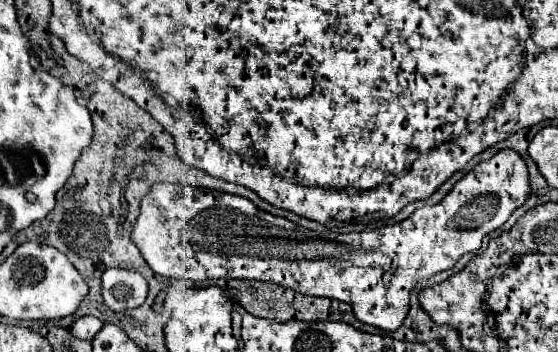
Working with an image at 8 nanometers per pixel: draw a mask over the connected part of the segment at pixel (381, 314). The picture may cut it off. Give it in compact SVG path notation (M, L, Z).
M500 150L488 162L480 162L470 170L454 188L434 206L418 208L410 218L382 226L378 230L364 230L352 234L330 234L318 236L308 228L302 228L286 218L262 212L250 200L224 192L200 192L192 186L174 186L158 182L140 202L140 216L132 230L132 242L136 242L142 258L154 274L166 278L244 278L272 282L282 288L292 288L308 296L324 296L340 300L352 306L354 316L364 322L378 326L384 332L394 332L402 326L410 312L412 288L432 278L442 270L454 268L462 254L480 248L482 238L492 230L500 228L510 214L524 206L530 198L530 174L526 162L514 150Z

